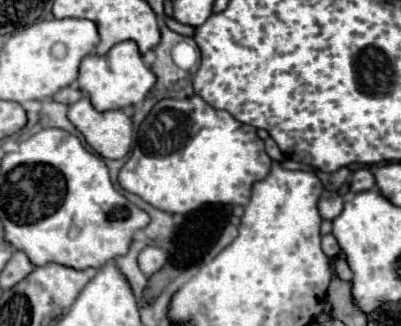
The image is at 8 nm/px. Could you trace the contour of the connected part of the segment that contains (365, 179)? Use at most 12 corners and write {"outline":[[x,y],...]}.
{"outline":[[366,167],[354,171],[352,191],[376,187],[374,173]]}

